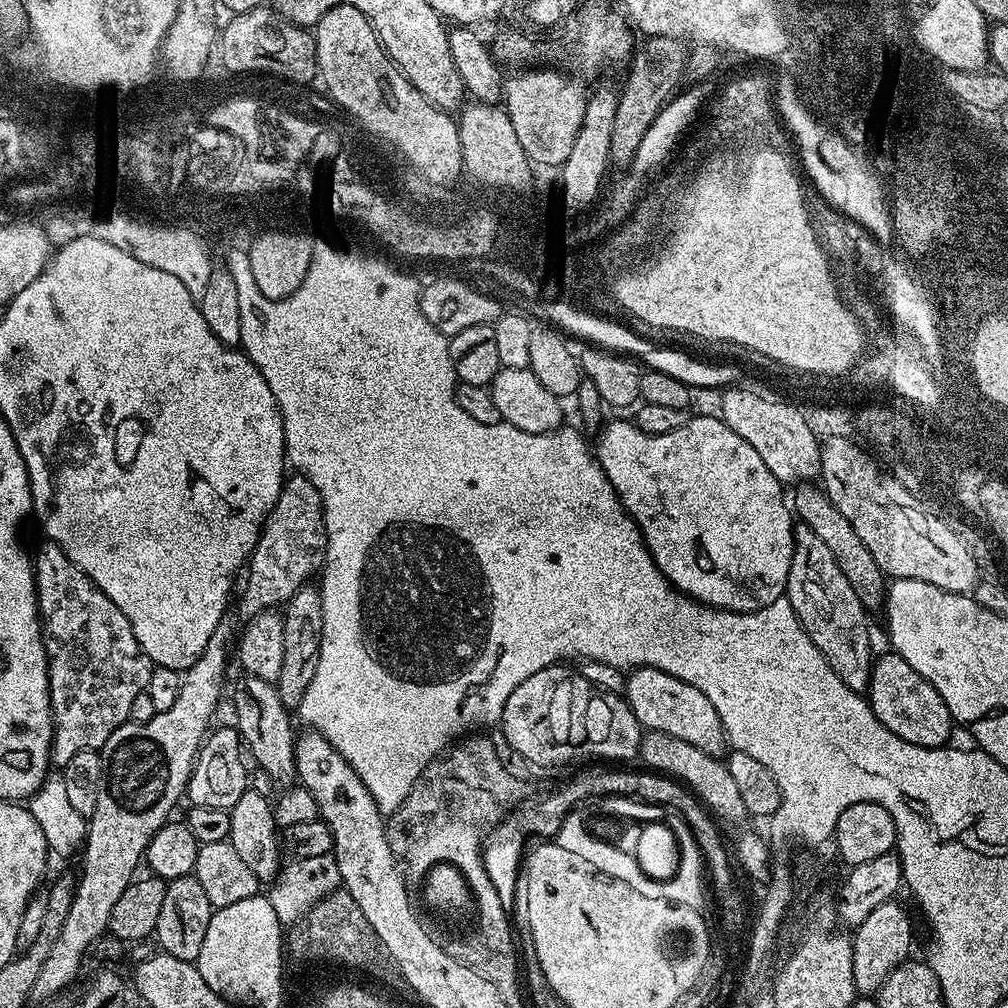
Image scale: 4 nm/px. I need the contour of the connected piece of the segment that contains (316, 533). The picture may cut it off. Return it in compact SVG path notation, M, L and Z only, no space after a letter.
M289 475L284 481L284 489L278 494L278 502L274 502L274 510L270 510L268 519L264 521L256 539L256 549L246 565L248 581L240 596L240 612L244 618L287 604L299 588L323 569L327 549L324 507L318 490L306 477Z

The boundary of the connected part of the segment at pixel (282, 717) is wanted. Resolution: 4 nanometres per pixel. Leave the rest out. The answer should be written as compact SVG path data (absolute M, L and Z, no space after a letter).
M245 675L244 680L236 684L236 693L232 704L236 707L234 727L240 733L240 739L247 755L257 760L259 771L270 774L277 785L288 786L297 779L296 774L296 737L292 732L290 710L281 702L275 683L257 676Z

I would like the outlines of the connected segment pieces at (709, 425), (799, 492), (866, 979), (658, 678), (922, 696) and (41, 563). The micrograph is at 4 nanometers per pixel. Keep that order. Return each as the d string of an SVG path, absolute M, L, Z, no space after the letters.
M712 414L712 416L693 415L685 424L678 426L678 430L670 430L670 434L646 434L641 428L636 427L635 423L628 421L627 424L624 420L606 424L599 429L599 431L601 430L600 441L597 442L596 448L594 444L595 458L602 466L612 489L616 491L620 505L626 509L639 528L640 537L644 539L644 545L654 558L658 570L677 592L691 596L693 600L699 600L701 604L708 604L711 608L724 608L727 612L756 612L759 608L770 606L770 602L785 595L787 575L790 574L791 555L794 554L795 548L794 516L789 505L787 503L784 505L785 489L780 481L774 478L774 474L770 474L766 462L762 462L758 450L754 450L754 446L750 446L750 442L746 442L746 438L734 434L734 430L730 430L730 426L726 426L716 414Z
M802 484L793 492L795 494L792 508L797 519L810 527L832 551L838 566L846 575L847 580L850 581L850 585L853 586L854 594L858 594L864 609L883 609L886 577L874 558L871 557L870 550L867 550L866 546L863 545L862 538L859 538L858 534L855 533L854 526L850 524L849 519L843 517L842 512L833 503L830 503L827 493L817 485Z
M895 899L882 902L866 918L866 922L855 925L852 936L852 966L854 986L860 996L872 996L890 978L897 966L909 959L912 948L912 924L903 906Z
M633 668L627 673L622 696L644 730L682 738L682 742L690 742L690 746L698 746L711 756L725 751L726 737L718 710L698 686L690 686L690 682L682 682L682 678L666 674L661 668Z
M885 650L877 655L872 662L872 673L866 693L868 705L873 714L898 738L910 742L914 746L942 748L949 743L954 729L954 721L946 702L942 702L942 694L934 690L914 666L906 663L897 652Z
M47 538L41 539L41 541L36 548L36 553L34 551L31 553L30 559L36 578L36 610L40 613L40 635L44 637L44 653L48 659L48 685L52 703L51 763L62 766L66 762L70 762L70 758L74 758L74 754L82 754L82 750L100 749L106 742L106 738L110 738L110 734L114 734L114 730L118 730L118 726L129 723L130 706L133 704L134 698L147 689L154 665L152 659L142 650L142 646L138 646L138 638L134 638L134 630L130 626L126 614L122 614L122 610L118 610L118 606L114 606L114 602L110 602L110 598L106 598L106 594L102 594L102 590L98 590L94 581L82 570L78 570L78 566L74 566L74 562L70 562L70 558L66 558L66 554L59 546Z

